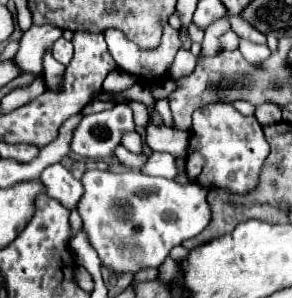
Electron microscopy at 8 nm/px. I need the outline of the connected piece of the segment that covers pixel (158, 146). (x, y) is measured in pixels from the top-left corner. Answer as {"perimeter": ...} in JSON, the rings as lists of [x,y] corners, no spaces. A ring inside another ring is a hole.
{"perimeter":[[[148,108],[148,124],[146,124],[146,146],[154,152],[168,152],[174,154],[176,158],[184,158],[186,156],[186,142],[188,142],[188,132],[180,132],[174,130],[172,126],[162,124],[154,124],[152,122],[152,114],[154,108]]]}

